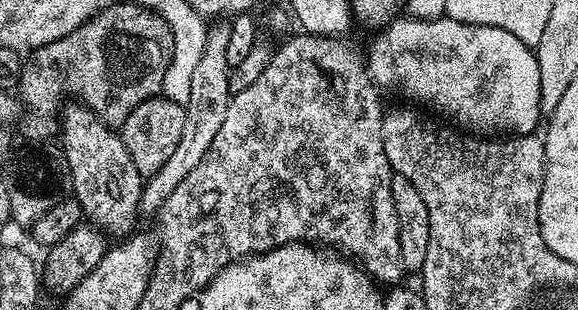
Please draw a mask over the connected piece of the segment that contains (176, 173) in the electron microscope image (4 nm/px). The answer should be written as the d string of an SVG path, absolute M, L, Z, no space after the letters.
M220 24L208 26L208 43L204 45L202 56L198 60L198 68L194 68L192 91L186 103L186 124L182 128L182 140L178 140L178 148L174 148L174 153L170 155L170 160L166 160L166 164L162 168L158 168L158 172L147 175L144 191L140 197L141 215L155 215L159 211L161 204L170 196L170 192L174 188L178 188L178 184L182 184L182 180L186 180L186 176L190 176L190 172L194 172L194 168L198 168L198 160L202 160L202 156L206 156L210 144L214 144L214 136L218 136L218 128L222 128L222 120L226 120L226 108L230 97L230 89L228 90L230 67L226 60L226 46L230 30L227 25L216 25Z

